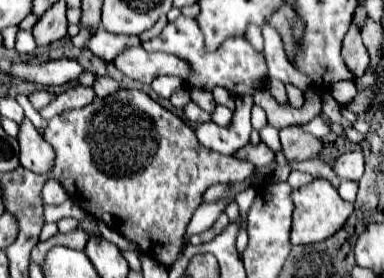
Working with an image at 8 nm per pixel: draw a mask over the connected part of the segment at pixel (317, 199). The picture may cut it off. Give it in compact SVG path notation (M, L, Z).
M317 178L305 188L299 188L293 192L293 230L291 230L291 244L313 244L313 242L323 242L329 236L333 236L351 216L353 204L343 200L337 190L331 186L329 180Z

